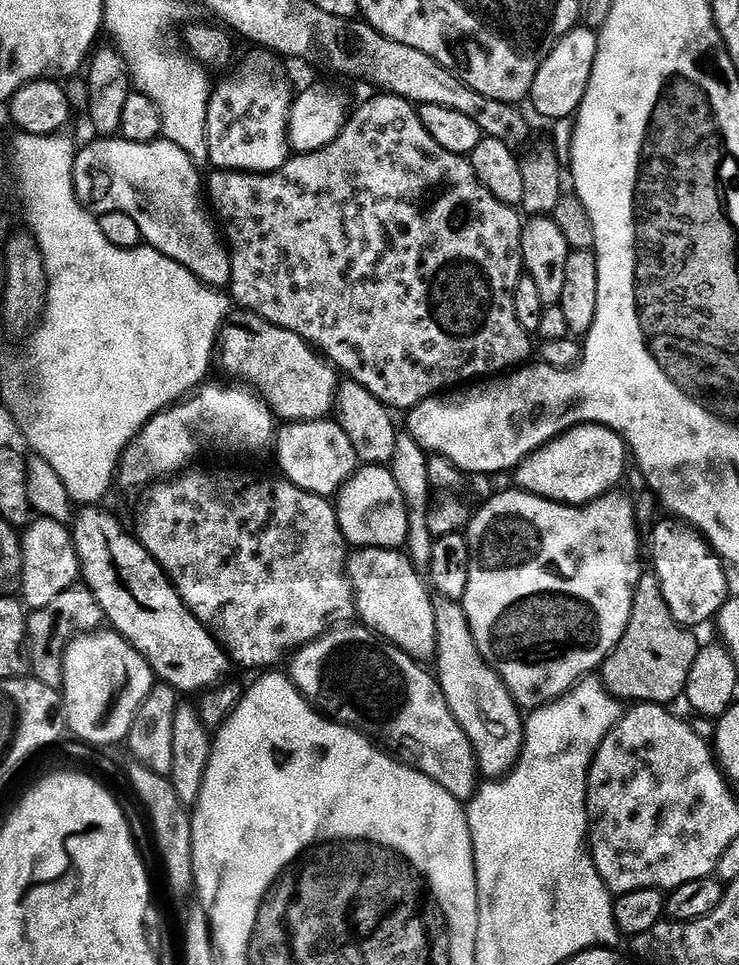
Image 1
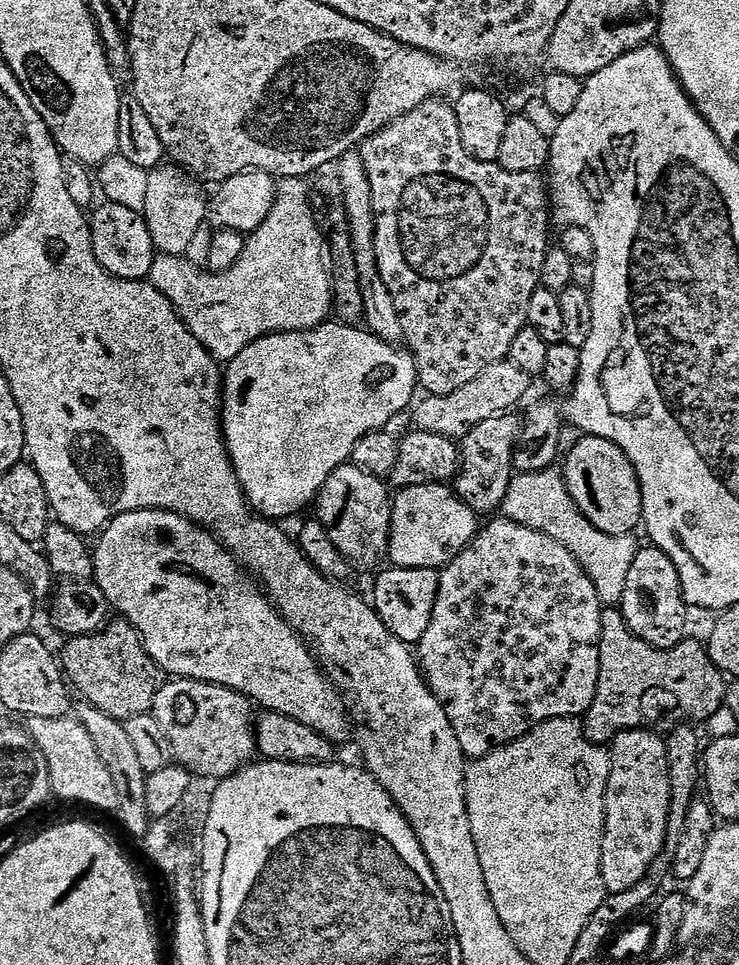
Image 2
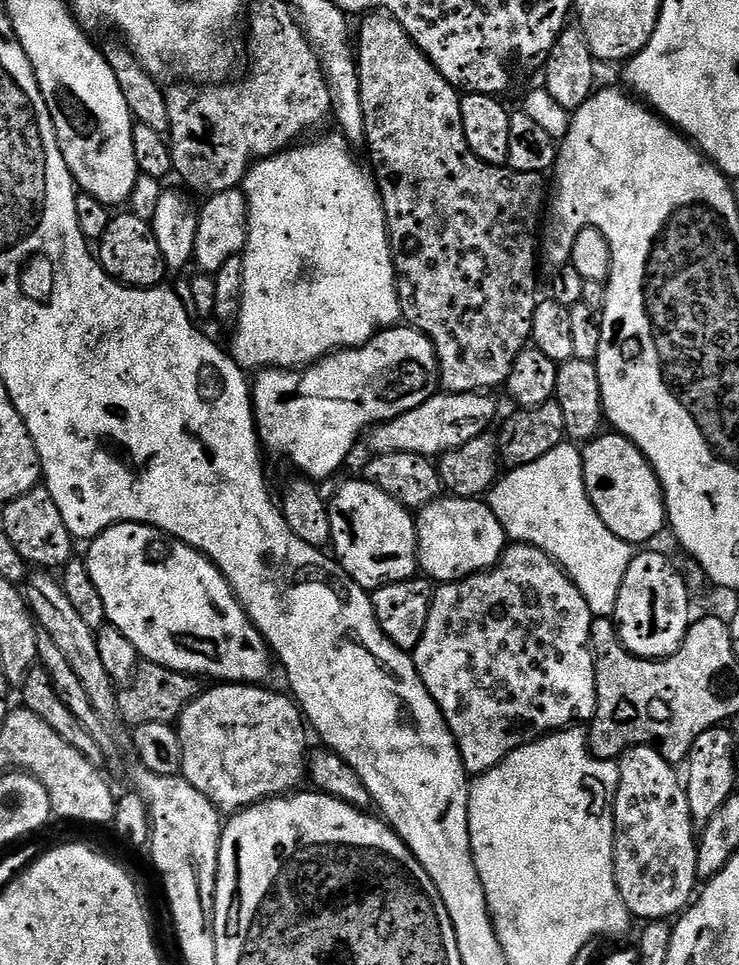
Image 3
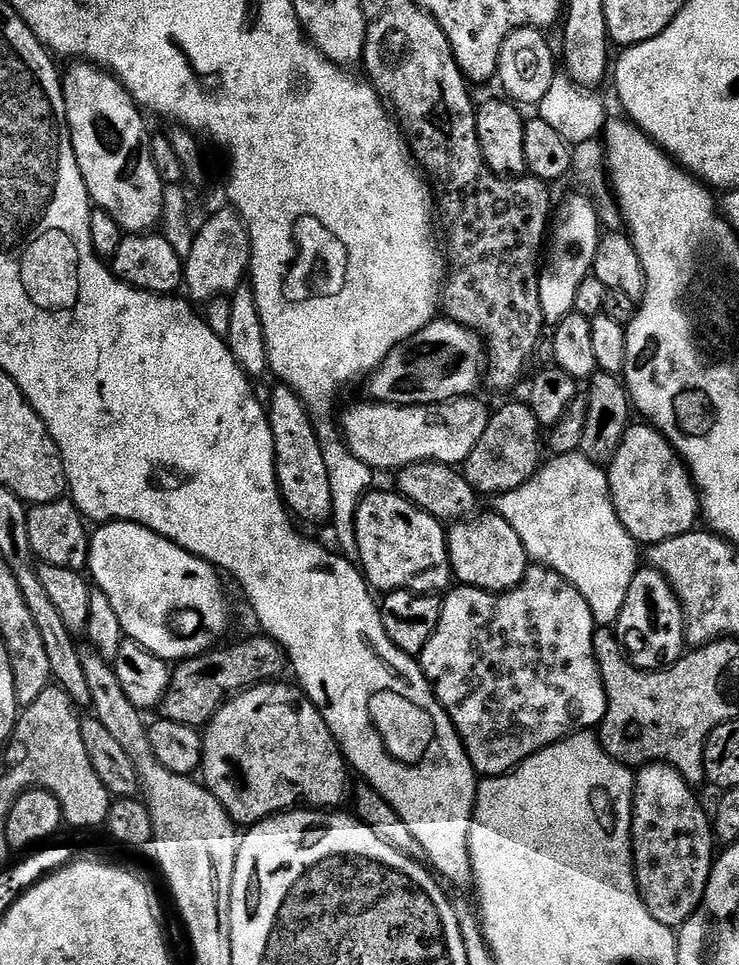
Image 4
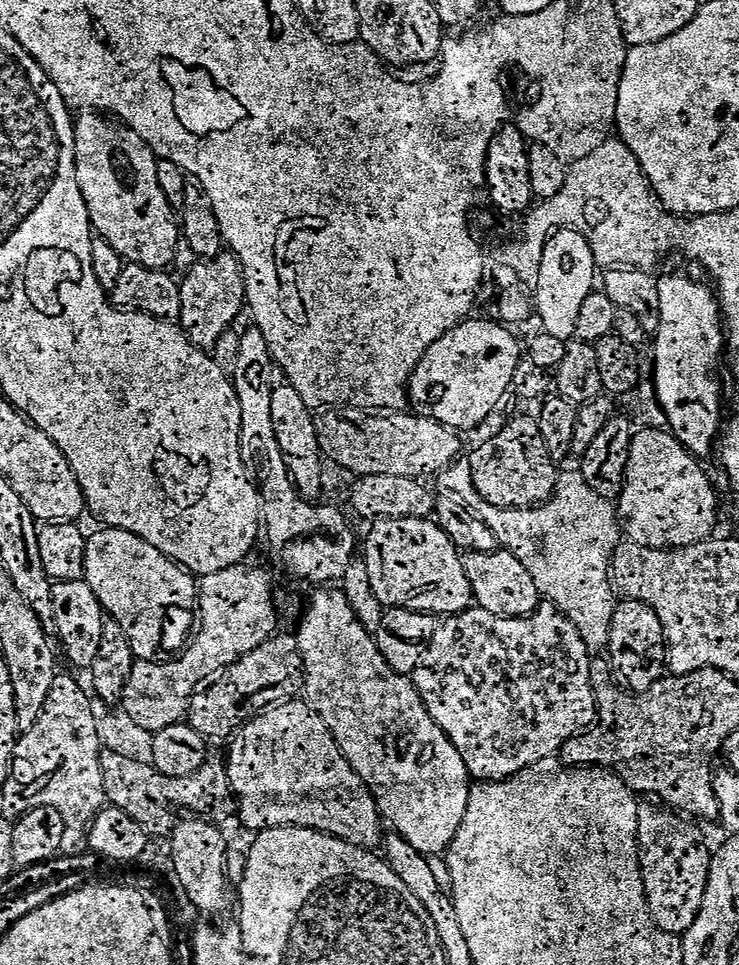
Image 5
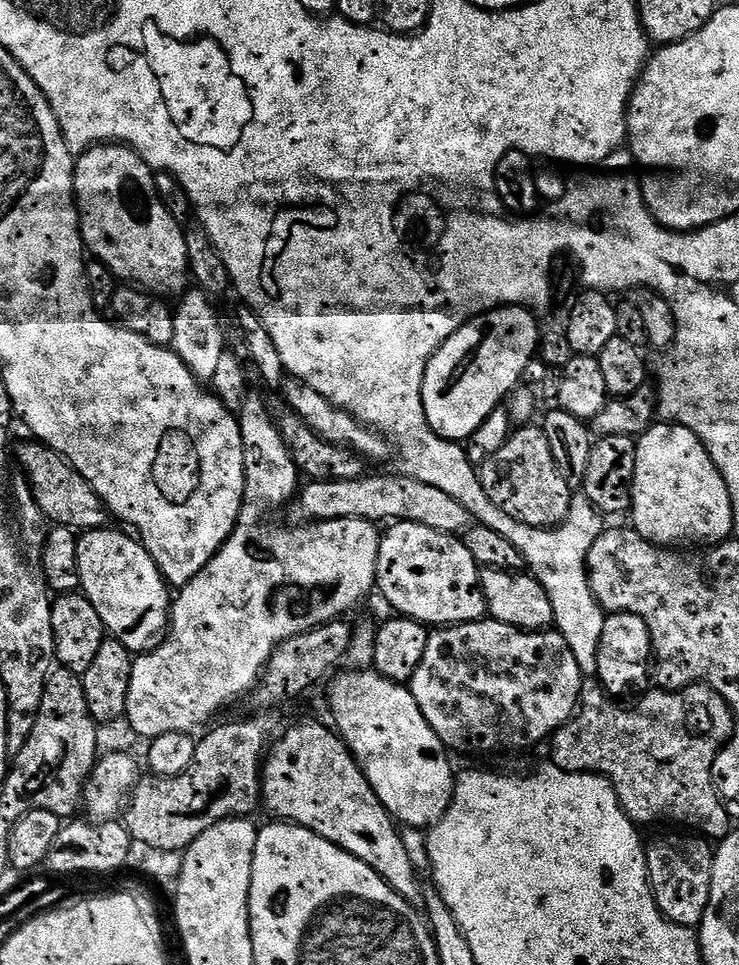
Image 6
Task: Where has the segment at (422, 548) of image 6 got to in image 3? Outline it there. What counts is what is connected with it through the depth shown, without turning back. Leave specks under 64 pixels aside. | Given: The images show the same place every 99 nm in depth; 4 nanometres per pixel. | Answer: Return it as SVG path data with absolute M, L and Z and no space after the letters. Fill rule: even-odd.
M363 478L348 480L337 490L336 497L331 498L328 512L332 531L330 548L349 580L358 582L365 590L375 590L417 575L416 521L413 513L386 494L386 490ZM363 520L380 524L380 536L364 536Z

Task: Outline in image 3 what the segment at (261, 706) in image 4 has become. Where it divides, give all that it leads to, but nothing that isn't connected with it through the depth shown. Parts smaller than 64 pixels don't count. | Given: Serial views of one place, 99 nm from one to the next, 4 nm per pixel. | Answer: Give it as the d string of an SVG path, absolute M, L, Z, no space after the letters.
M226 682L212 687L214 688L205 693L199 693L180 712L176 721L180 772L184 780L190 782L194 790L202 790L202 794L206 794L206 798L210 798L221 810L243 810L251 804L258 804L269 798L280 798L299 789L303 785L300 783L306 780L306 720L300 706L289 695L282 696L254 684Z

